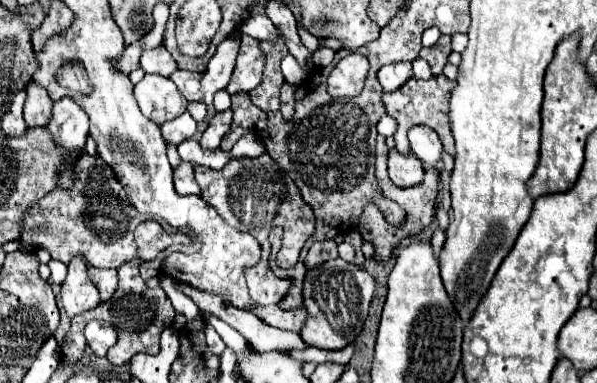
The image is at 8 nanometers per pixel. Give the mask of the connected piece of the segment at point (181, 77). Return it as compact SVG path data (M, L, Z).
M235 29L219 43L215 55L209 59L207 69L201 75L191 71L175 71L173 75L169 75L169 79L179 87L179 91L187 97L187 101L213 103L213 95L225 89L231 81L237 63L239 43L241 31Z

